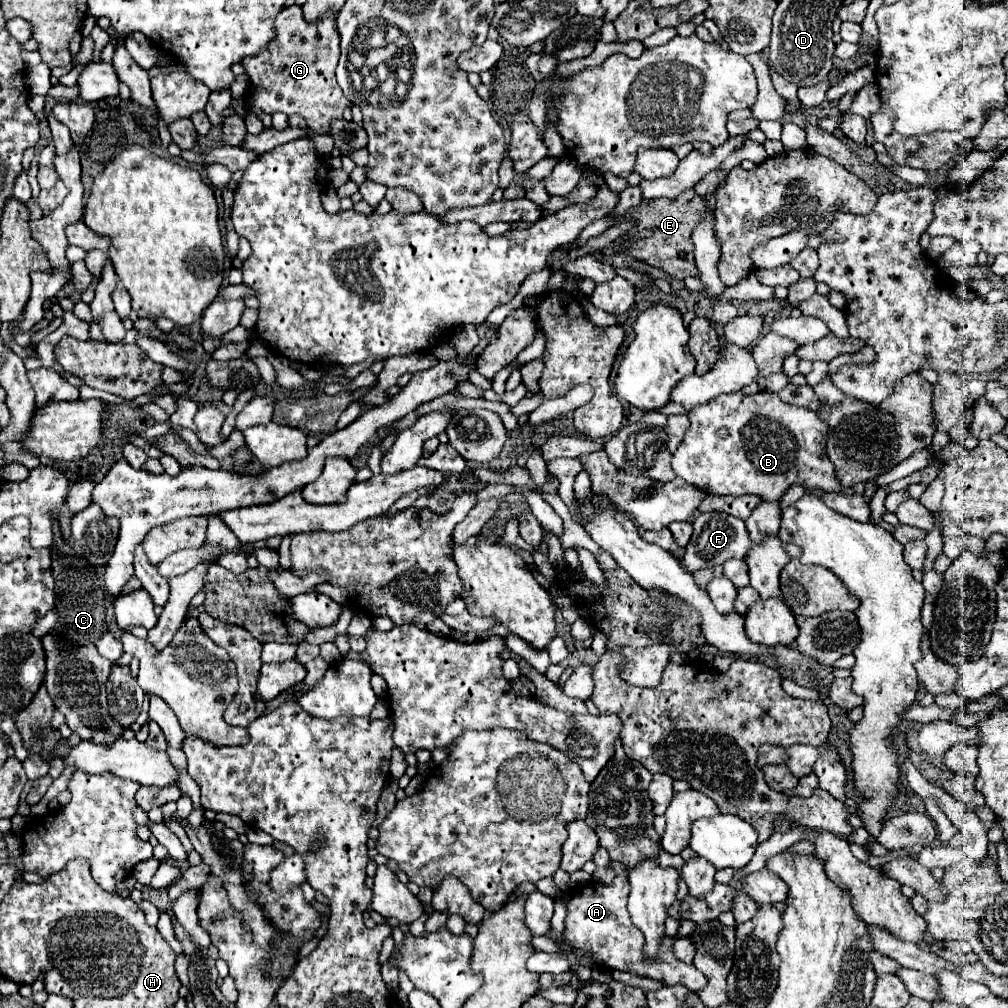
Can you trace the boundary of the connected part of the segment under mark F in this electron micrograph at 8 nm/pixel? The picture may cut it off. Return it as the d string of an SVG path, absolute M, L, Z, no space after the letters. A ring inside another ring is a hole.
M720 512L700 514L694 520L694 532L692 532L688 546L684 548L684 556L682 556L680 564L686 572L692 574L692 572L702 570L702 568L712 568L712 566L724 564L730 558L744 558L748 554L750 546L752 546L752 542L748 538L746 526L740 518L720 516Z

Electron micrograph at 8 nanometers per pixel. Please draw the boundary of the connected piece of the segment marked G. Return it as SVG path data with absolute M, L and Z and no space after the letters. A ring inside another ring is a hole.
M290 6L276 16L274 28L274 40L270 40L258 54L242 58L242 66L250 76L248 102L266 114L300 114L316 134L328 134L330 122L342 118L344 110L352 106L334 76L334 68L340 58L336 18L322 16L316 24L308 24L300 12L300 6ZM262 76L272 76L272 82Z

